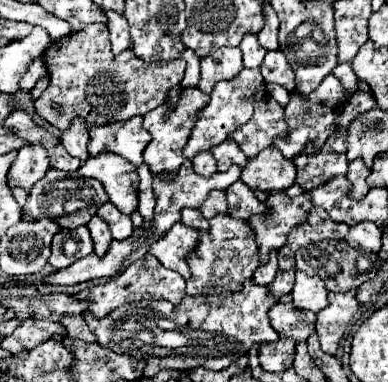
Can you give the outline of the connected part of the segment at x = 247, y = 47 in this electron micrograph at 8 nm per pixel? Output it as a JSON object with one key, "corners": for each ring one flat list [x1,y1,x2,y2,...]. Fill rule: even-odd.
{"corners":[[244,35,240,49,244,53,244,67,252,69,252,67,260,67,266,55,266,49,262,49,262,45,258,43,256,35]]}

